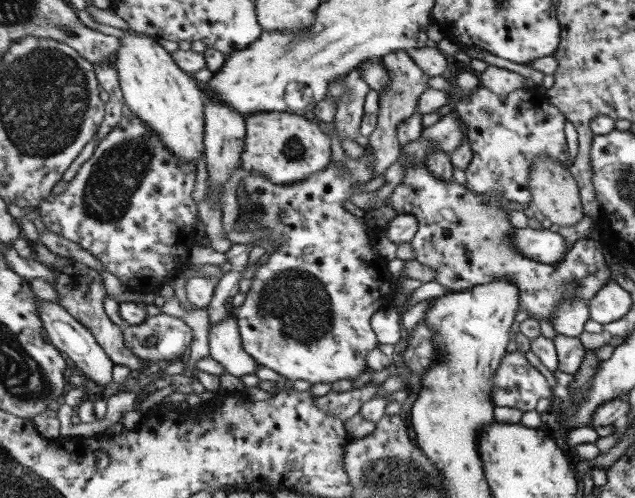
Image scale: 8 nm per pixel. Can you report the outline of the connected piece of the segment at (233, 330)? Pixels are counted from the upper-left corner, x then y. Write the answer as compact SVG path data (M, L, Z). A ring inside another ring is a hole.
M233 311L230 317L209 325L209 349L214 360L238 378L244 374L255 374L260 362L256 362L243 347L242 335L237 317Z

